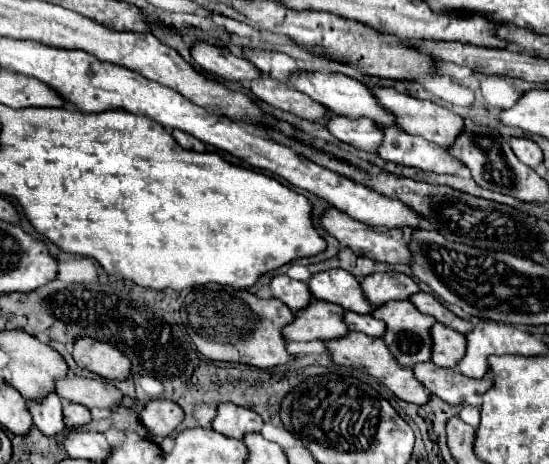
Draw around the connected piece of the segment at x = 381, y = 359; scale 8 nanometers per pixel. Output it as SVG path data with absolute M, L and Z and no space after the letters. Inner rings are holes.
M348 332L344 338L334 338L332 342L324 342L326 350L330 352L330 360L334 364L340 364L340 366L350 366L350 368L356 368L356 370L362 370L374 378L378 378L386 388L390 388L400 400L406 400L406 402L414 402L414 404L424 404L428 402L430 394L428 390L414 378L412 374L412 368L404 368L400 366L394 356L390 354L390 350L386 348L386 344L382 342L382 338L372 338L372 336L366 336L366 334L360 334L360 332Z

